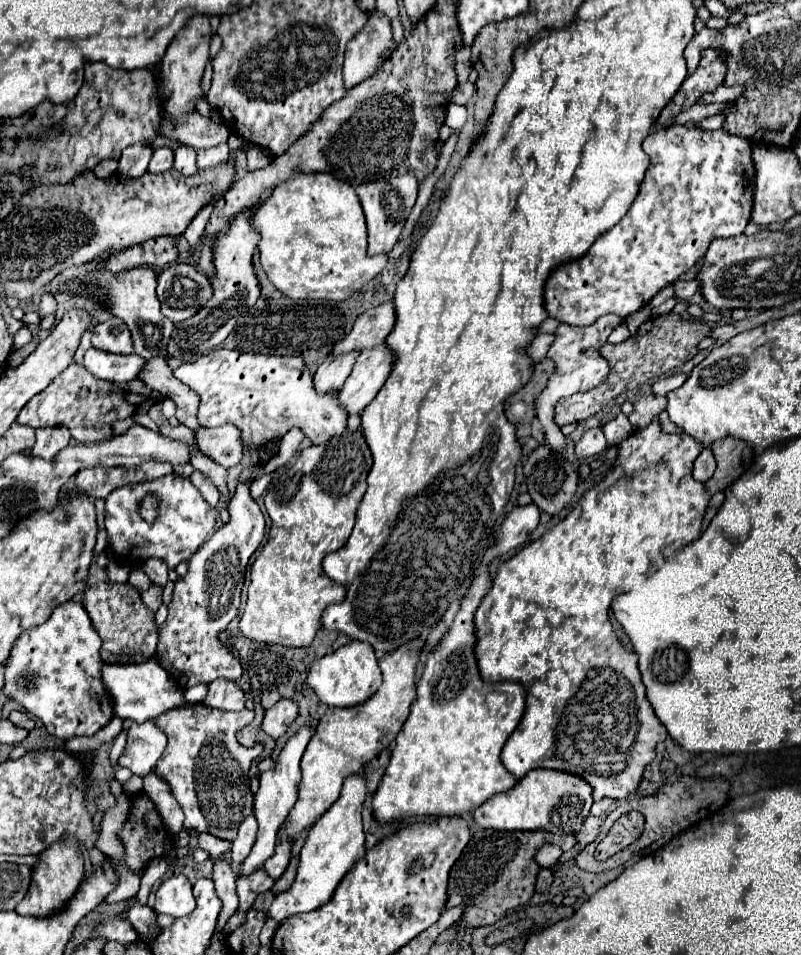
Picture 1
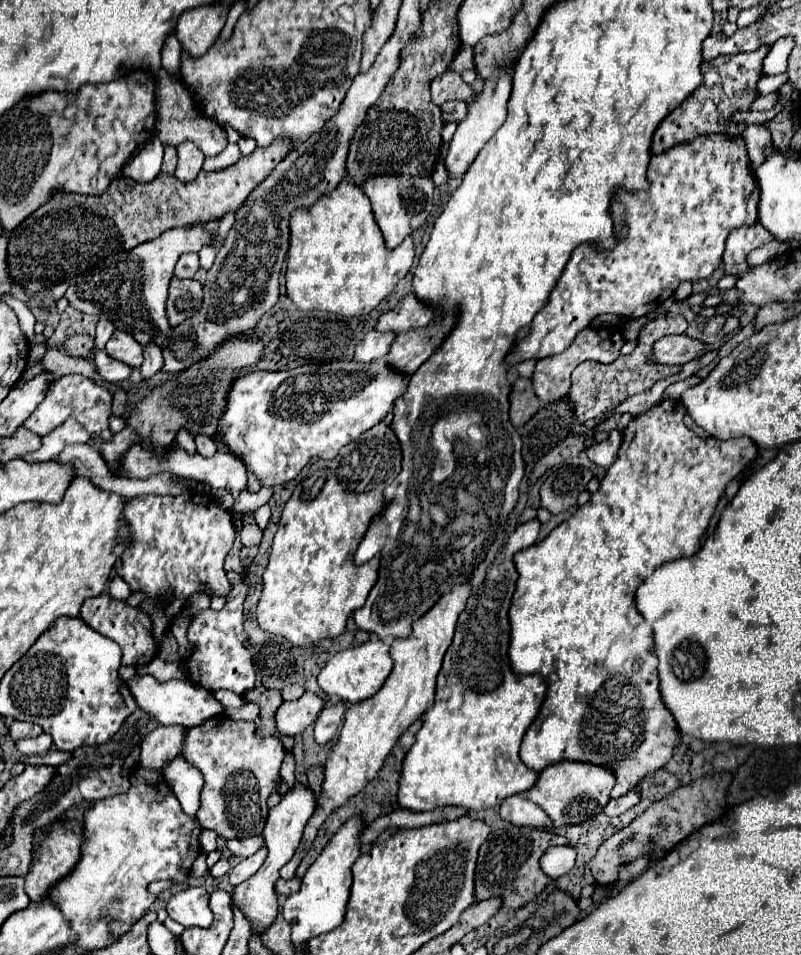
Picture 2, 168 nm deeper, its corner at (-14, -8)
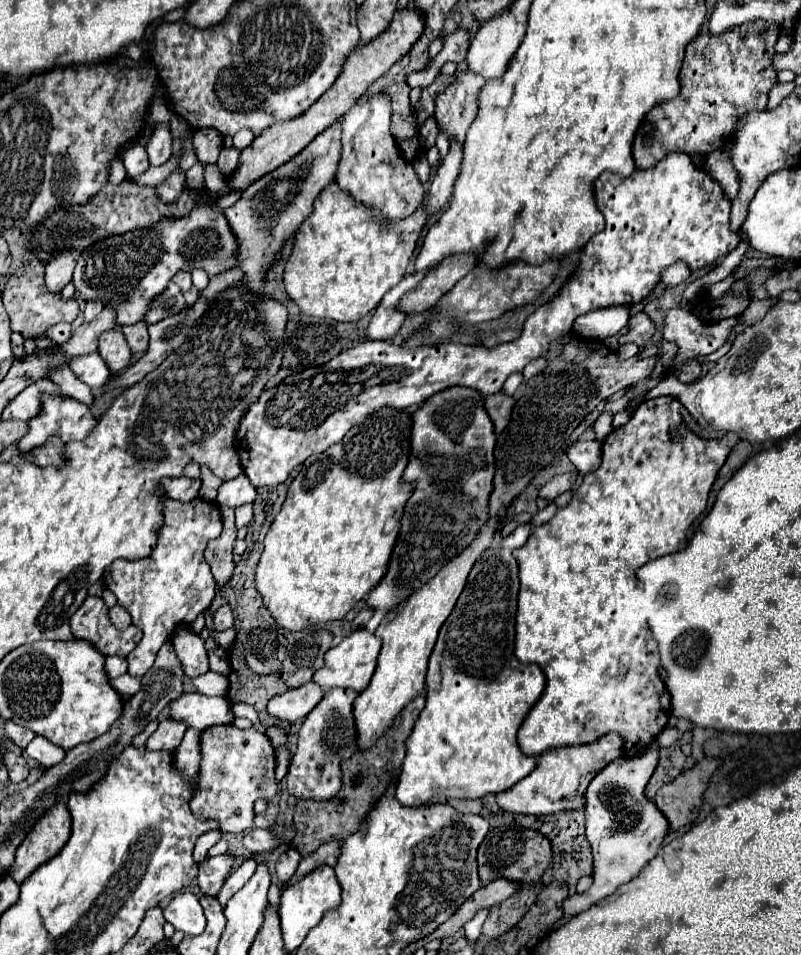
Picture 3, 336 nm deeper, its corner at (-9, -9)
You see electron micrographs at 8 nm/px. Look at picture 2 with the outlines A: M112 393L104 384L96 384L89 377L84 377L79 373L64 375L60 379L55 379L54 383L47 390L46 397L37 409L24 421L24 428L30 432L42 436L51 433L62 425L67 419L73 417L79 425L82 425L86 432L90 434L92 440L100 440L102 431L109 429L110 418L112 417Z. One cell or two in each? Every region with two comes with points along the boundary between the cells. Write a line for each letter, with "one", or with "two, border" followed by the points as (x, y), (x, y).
A: one

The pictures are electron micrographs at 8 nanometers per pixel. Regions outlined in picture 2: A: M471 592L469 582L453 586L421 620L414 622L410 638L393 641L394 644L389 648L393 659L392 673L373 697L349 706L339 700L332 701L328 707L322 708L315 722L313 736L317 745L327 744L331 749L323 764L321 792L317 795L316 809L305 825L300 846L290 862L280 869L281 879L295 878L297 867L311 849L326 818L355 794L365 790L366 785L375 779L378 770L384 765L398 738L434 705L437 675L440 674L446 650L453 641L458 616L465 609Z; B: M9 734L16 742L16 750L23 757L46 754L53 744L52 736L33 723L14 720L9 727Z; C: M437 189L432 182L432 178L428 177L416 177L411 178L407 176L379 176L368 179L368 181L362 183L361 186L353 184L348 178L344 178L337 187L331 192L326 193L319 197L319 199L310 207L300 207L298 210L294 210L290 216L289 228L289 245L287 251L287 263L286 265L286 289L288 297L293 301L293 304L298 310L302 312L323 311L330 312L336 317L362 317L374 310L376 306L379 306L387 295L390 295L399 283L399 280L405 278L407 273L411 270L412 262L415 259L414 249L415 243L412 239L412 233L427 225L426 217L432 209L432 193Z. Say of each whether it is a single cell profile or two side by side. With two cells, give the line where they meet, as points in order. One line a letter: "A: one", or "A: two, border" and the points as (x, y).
A: two, border (347, 706), (338, 728), (338, 734), (330, 745)
B: two, border (42, 733), (32, 737), (19, 738), (15, 741)
C: two, border (361, 186), (369, 200), (384, 244), (391, 250), (411, 236)

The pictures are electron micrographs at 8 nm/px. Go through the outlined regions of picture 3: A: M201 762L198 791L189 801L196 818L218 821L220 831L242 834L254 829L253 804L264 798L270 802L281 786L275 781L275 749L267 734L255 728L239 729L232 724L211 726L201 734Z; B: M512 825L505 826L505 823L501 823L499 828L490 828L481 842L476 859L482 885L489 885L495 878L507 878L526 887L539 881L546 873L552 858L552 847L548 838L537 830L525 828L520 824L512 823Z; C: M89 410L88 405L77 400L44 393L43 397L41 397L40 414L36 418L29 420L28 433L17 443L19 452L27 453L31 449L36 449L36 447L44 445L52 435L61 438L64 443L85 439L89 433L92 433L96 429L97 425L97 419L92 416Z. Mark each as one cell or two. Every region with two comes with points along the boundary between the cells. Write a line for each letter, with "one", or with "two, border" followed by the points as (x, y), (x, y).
A: one
B: one
C: one

